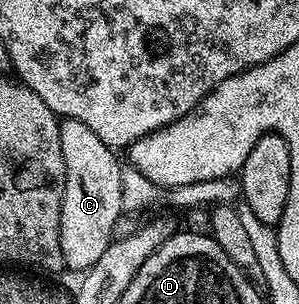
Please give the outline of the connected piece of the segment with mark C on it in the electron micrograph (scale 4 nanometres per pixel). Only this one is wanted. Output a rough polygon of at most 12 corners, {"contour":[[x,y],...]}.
{"contour":[[82,121],[60,125],[60,244],[85,273],[111,245],[121,160]]}

